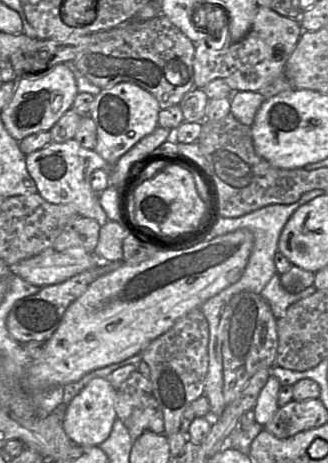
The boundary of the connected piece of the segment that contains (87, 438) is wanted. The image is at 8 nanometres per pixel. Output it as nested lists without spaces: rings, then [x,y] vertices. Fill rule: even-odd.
[[[97,377],[66,405],[63,410],[63,427],[74,444],[99,446],[109,436],[117,419],[115,399],[117,389],[107,378]]]

